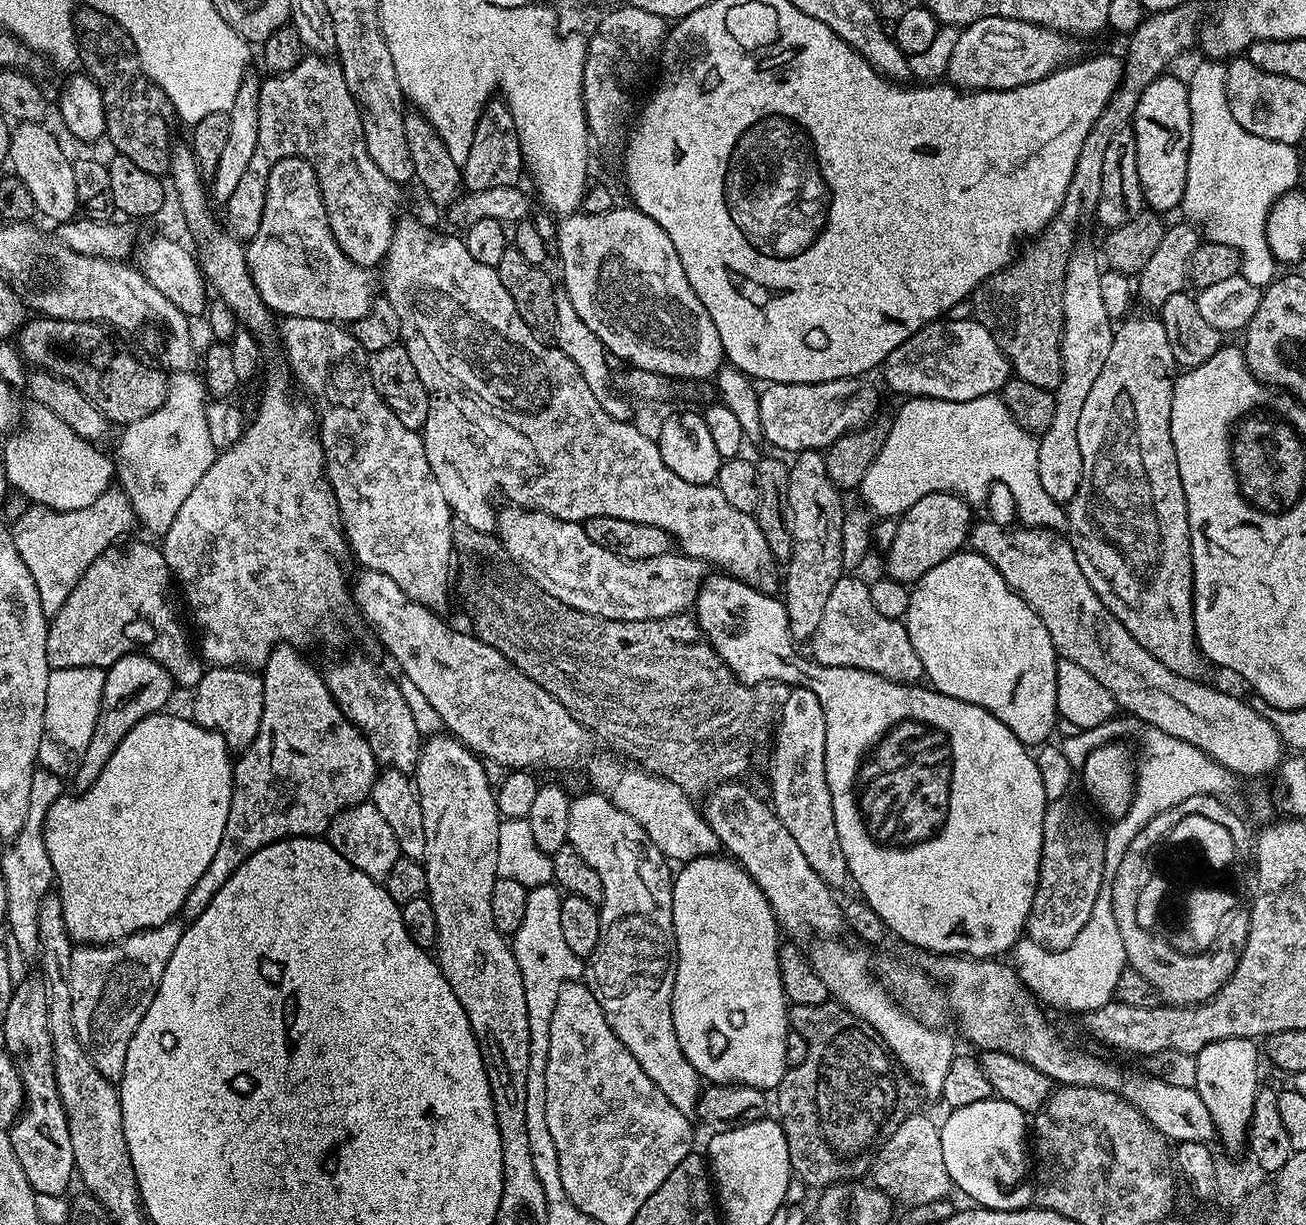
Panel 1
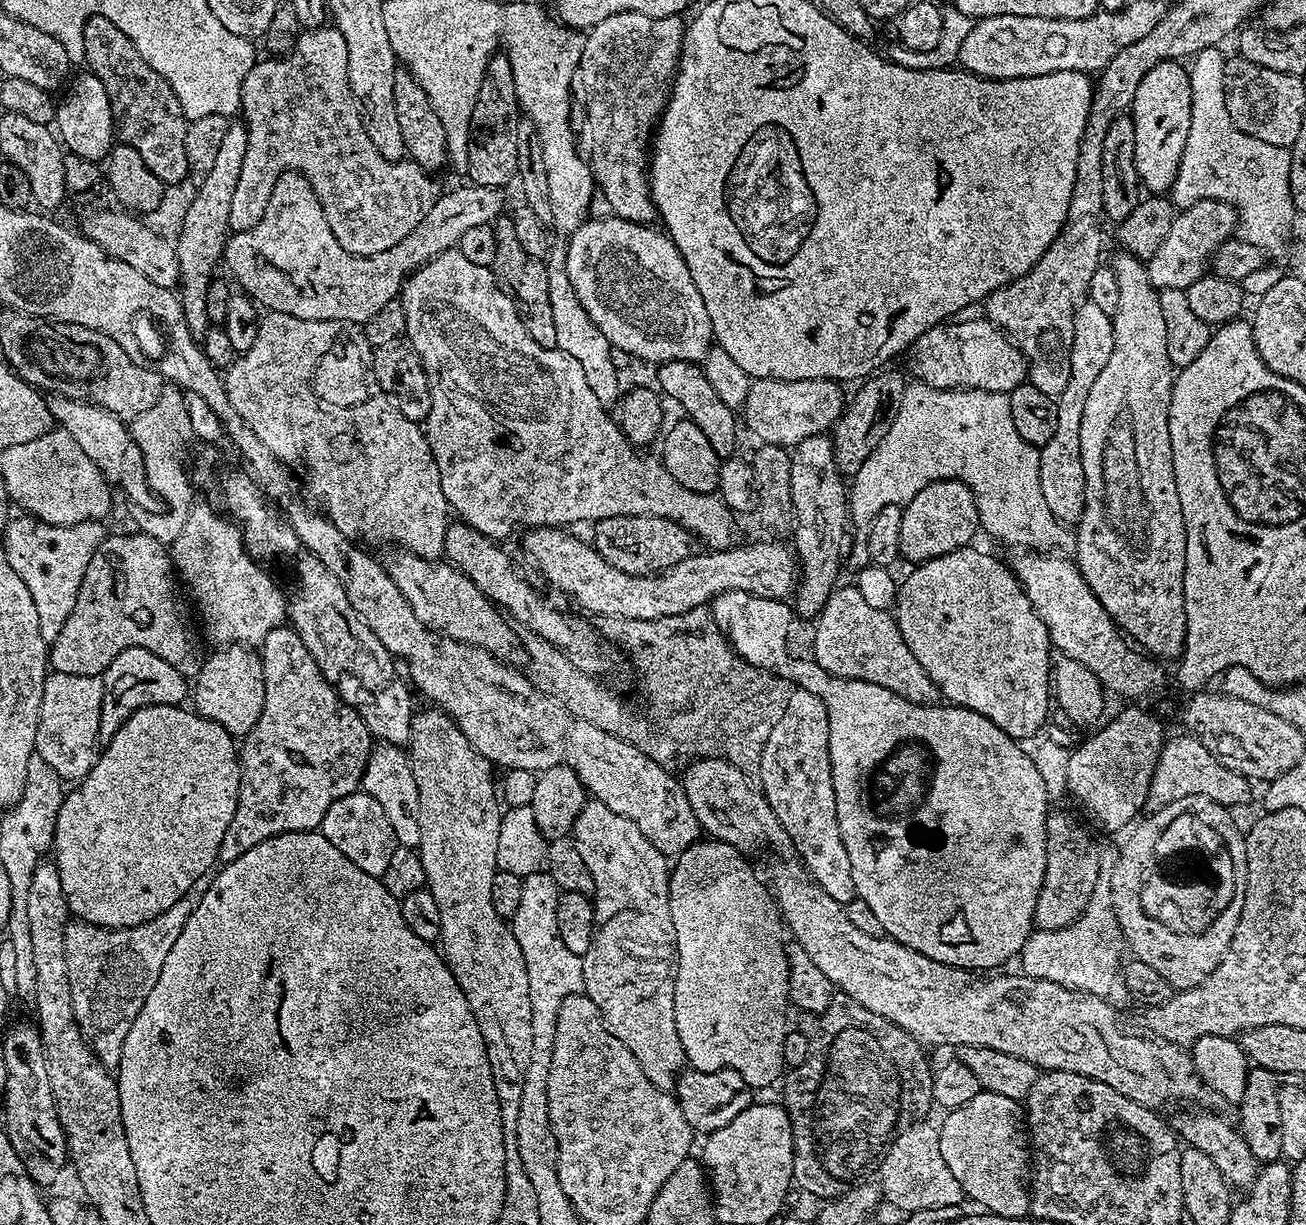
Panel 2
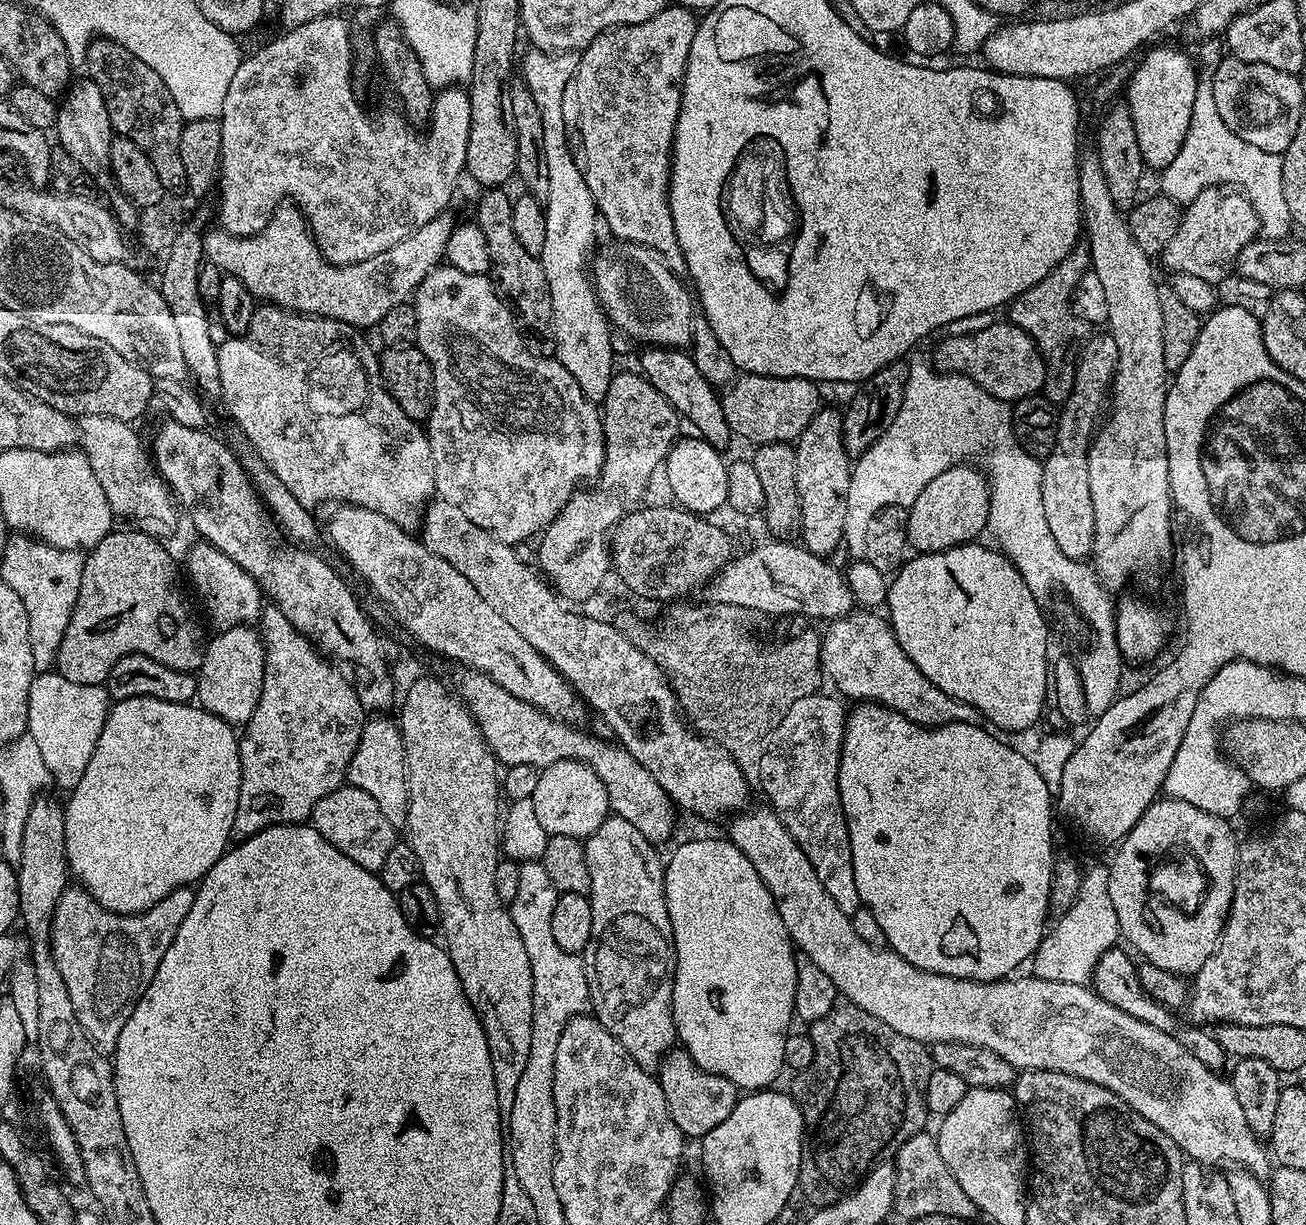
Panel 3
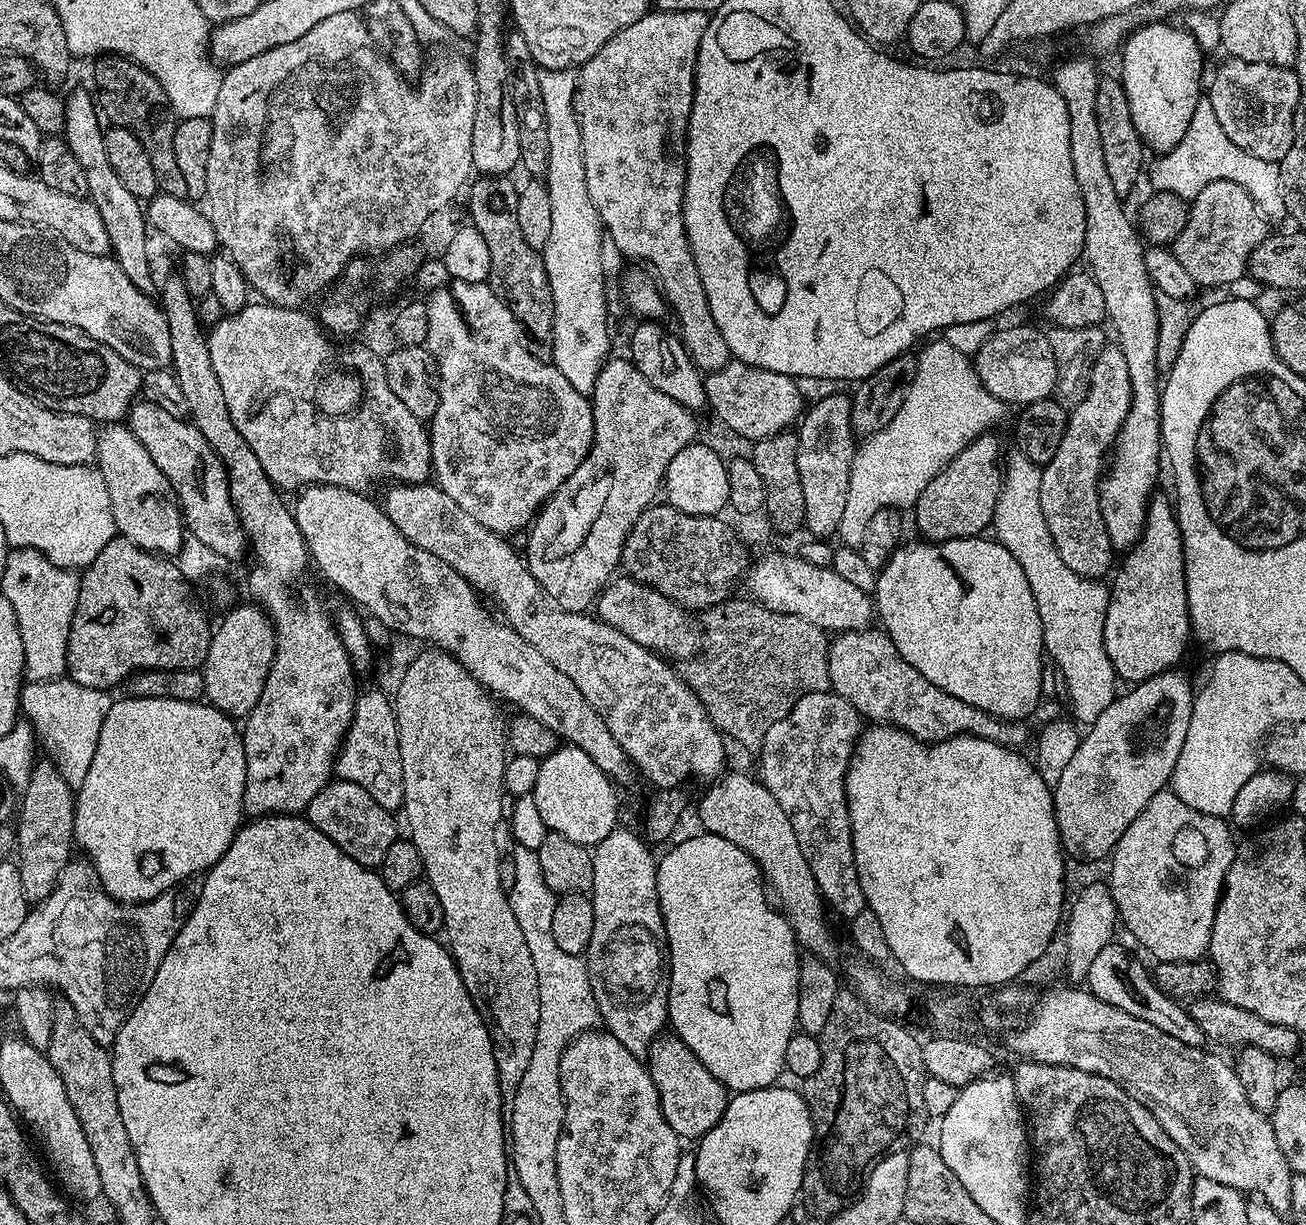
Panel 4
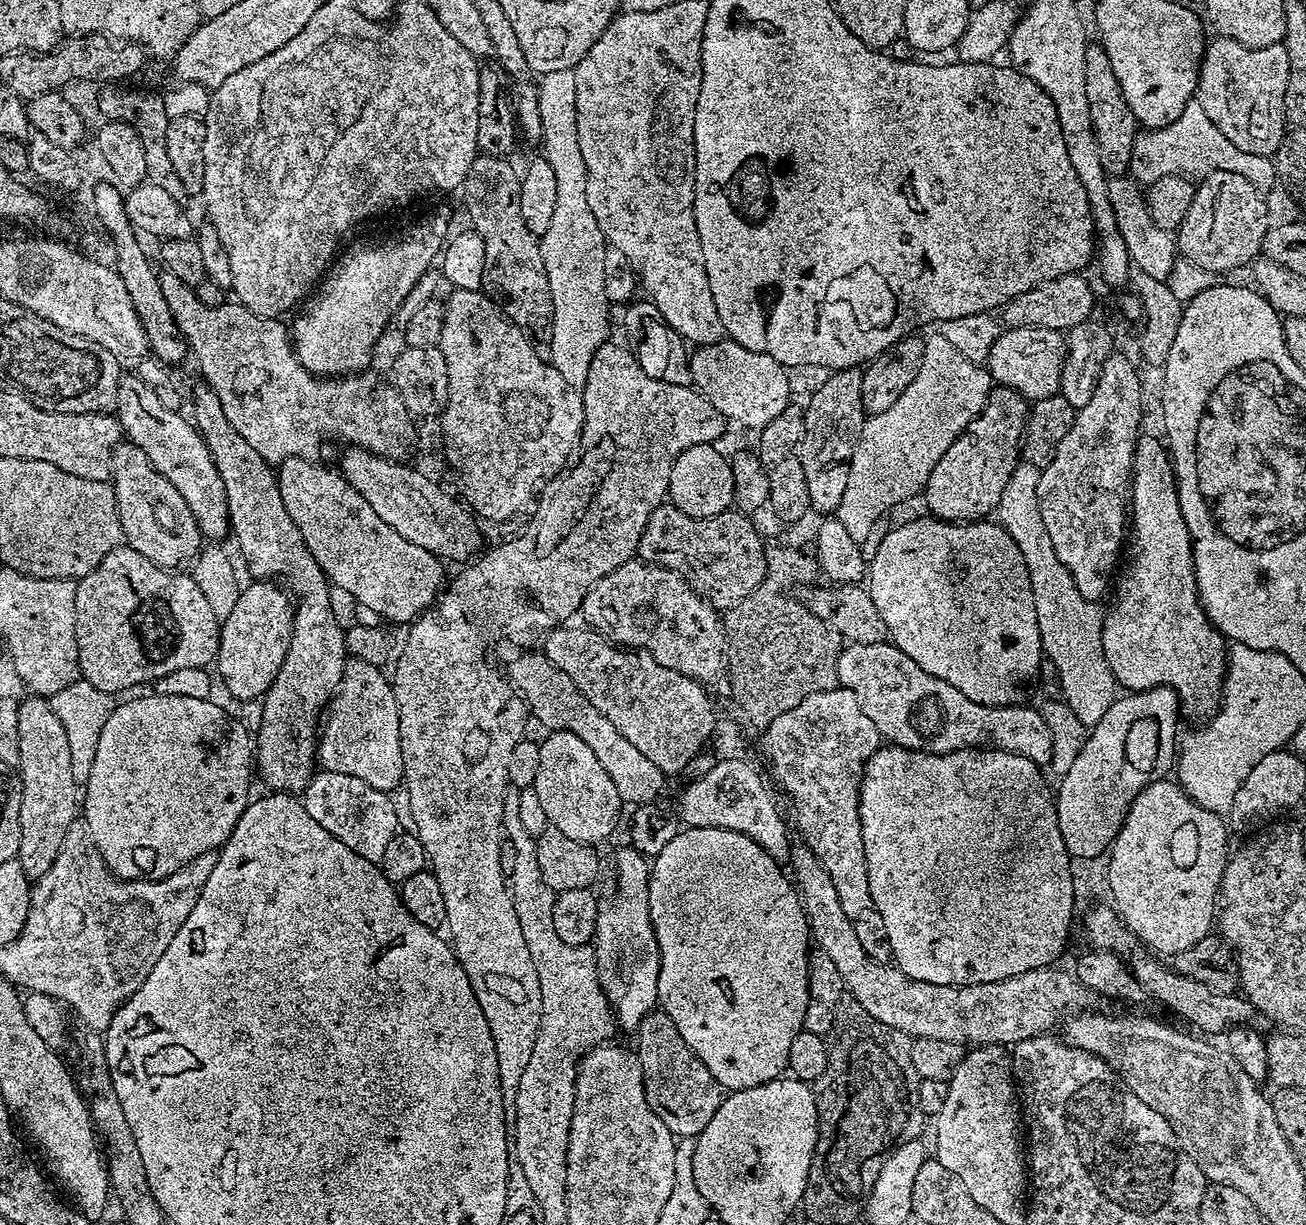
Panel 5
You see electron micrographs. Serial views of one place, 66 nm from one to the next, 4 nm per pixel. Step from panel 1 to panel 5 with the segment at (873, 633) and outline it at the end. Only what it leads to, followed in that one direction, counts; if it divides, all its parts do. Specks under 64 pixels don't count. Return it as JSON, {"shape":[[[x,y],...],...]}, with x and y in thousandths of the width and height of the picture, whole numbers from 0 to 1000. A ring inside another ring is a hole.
{"shape":[[[682,524],[670,527],[667,526],[649,526],[644,528],[643,537],[642,539],[642,553],[643,554],[642,561],[651,563],[654,567],[654,570],[657,570],[657,576],[660,576],[660,580],[663,582],[663,586],[666,586],[666,589],[669,589],[669,593],[673,596],[675,602],[681,608],[688,611],[695,611],[698,614],[711,614],[716,617],[721,617],[725,614],[733,614],[737,611],[761,611],[763,614],[773,614],[775,618],[782,617],[783,619],[786,619],[788,624],[790,625],[802,625],[805,622],[805,599],[796,580],[792,577],[784,578],[785,576],[759,578],[754,575],[746,573],[743,570],[740,570],[740,567],[737,567],[737,563],[730,563],[730,560],[727,560],[724,557],[721,557],[718,553],[709,550],[709,547],[706,547],[697,537],[694,537],[694,534],[691,534],[691,531],[688,531],[685,526]]]}

